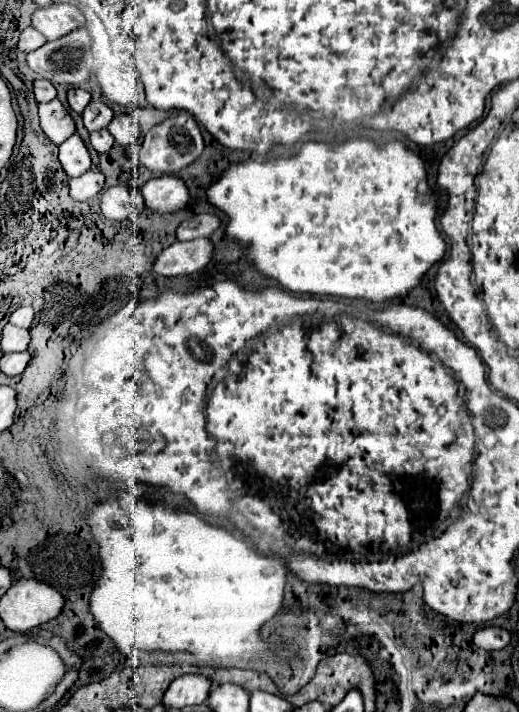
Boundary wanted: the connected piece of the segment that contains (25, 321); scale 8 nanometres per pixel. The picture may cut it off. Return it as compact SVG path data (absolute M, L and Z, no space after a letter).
M21 306L21 308L17 308L17 310L11 314L11 318L9 318L9 322L15 324L15 326L19 326L19 328L29 328L29 326L31 326L31 320L33 320L33 308L31 308L31 306Z

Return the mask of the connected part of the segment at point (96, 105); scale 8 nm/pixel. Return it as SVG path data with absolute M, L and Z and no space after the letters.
M89 102L89 106L83 112L83 124L89 132L107 128L113 120L113 110L103 102Z

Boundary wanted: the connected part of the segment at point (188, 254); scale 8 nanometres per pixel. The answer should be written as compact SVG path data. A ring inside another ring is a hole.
M209 238L175 242L157 256L155 272L161 276L195 274L209 264L213 250L215 250L215 246Z

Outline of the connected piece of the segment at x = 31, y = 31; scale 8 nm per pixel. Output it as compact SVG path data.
M27 28L27 30L23 30L23 34L21 34L21 38L19 38L19 44L17 44L17 48L21 50L21 52L33 52L33 50L37 50L37 48L41 48L43 44L45 44L47 40L45 40L45 36L41 34L41 32L37 32L35 28Z

